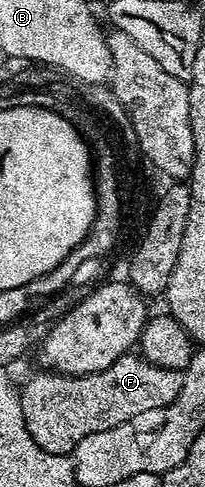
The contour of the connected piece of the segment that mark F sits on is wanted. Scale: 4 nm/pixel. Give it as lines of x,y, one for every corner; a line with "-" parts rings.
133,352
115,360
111,368
103,368
103,372
80,376
56,372
41,373
45,374
37,374
34,378
27,379
25,387
22,385
19,390
25,427
31,440
35,440
35,444
39,444
43,452
55,452
66,456
72,455
79,440
83,440
83,436
91,436
91,432
107,432
107,428
115,428
115,424
123,424
132,420
134,416
140,416
142,412
170,406
179,396
185,379
182,371
159,368

